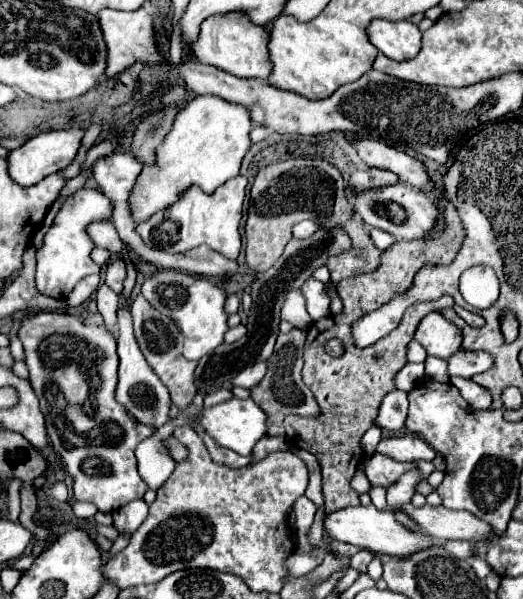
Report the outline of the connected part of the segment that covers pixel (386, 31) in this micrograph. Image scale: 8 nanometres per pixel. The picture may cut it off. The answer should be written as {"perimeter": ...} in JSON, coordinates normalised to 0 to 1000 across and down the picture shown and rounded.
{"perimeter":[[[719,32],[704,45],[704,62],[719,82],[753,102],[788,98],[803,85],[803,48],[784,35],[730,35]]]}

